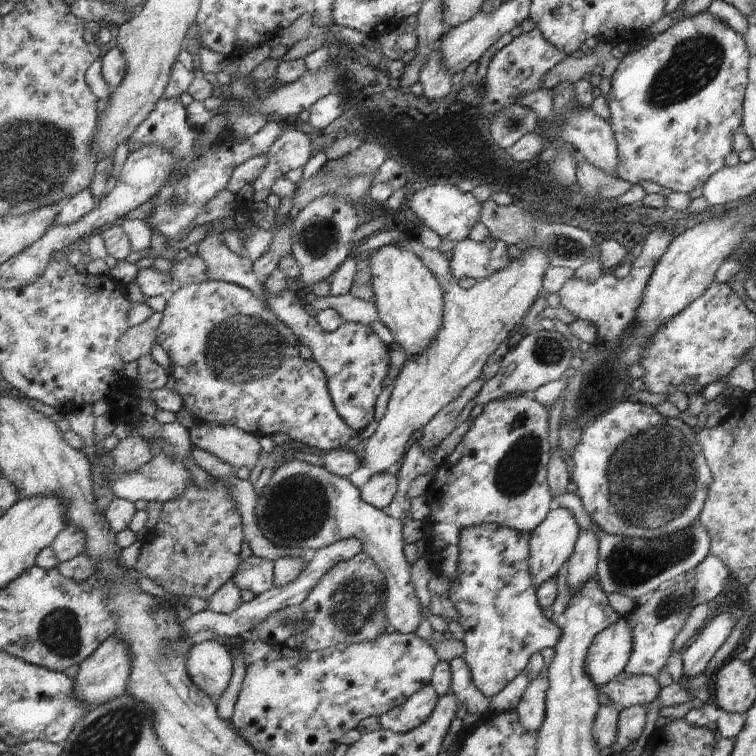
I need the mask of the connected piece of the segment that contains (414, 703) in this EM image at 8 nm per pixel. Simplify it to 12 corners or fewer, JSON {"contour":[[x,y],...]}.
{"contour":[[426,685],[380,716],[383,729],[409,732],[437,708],[440,696]]}

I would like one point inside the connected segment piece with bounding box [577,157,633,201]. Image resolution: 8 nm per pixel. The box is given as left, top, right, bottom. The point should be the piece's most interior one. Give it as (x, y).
(595, 182)

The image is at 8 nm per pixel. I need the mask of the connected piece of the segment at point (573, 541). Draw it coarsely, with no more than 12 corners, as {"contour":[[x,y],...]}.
{"contour":[[555,506],[531,533],[537,588],[559,574],[581,531],[571,511]]}

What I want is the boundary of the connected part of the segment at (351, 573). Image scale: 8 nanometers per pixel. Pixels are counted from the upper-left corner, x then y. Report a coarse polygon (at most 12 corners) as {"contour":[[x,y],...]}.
{"contour":[[363,552],[302,602],[318,651],[377,640],[386,578]]}

